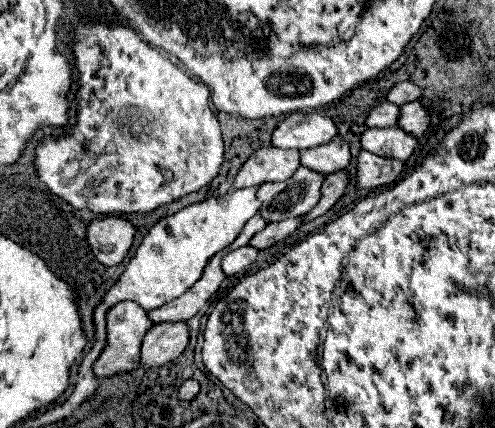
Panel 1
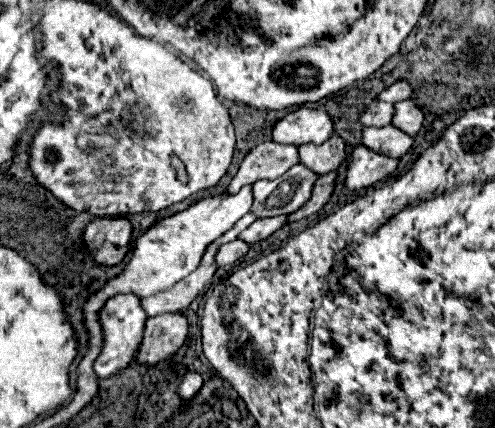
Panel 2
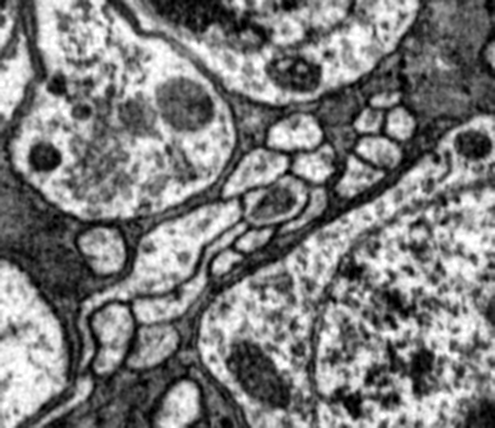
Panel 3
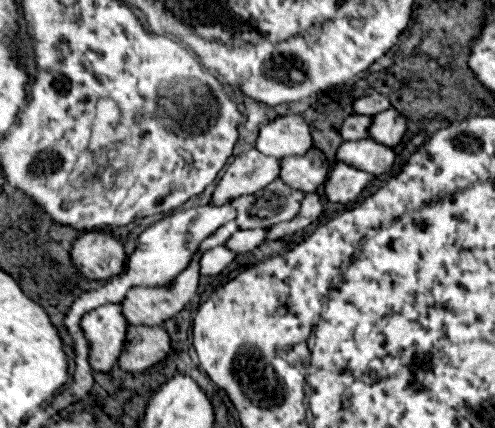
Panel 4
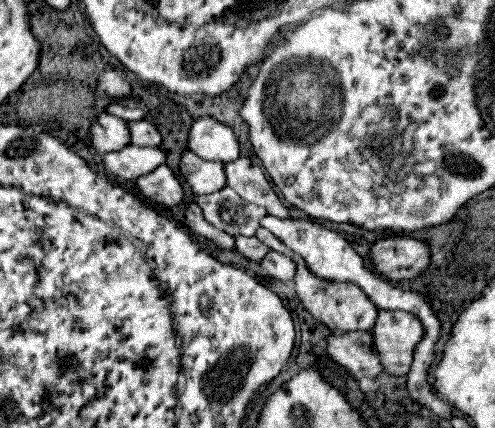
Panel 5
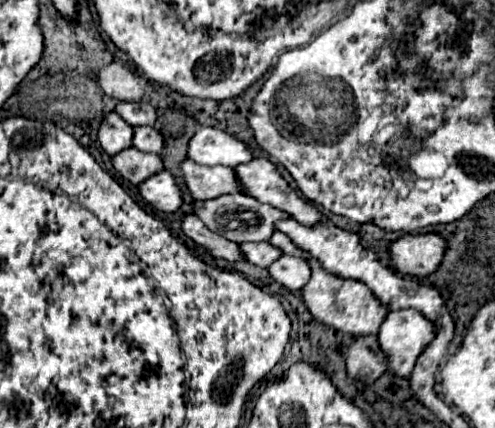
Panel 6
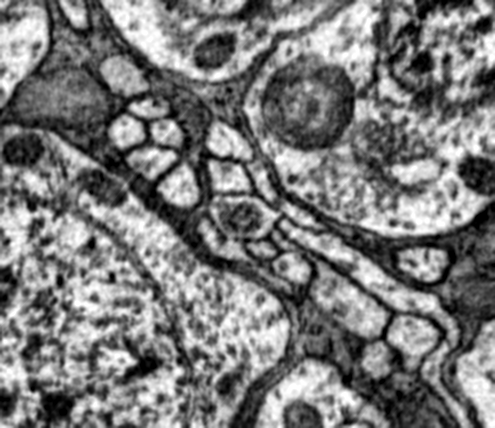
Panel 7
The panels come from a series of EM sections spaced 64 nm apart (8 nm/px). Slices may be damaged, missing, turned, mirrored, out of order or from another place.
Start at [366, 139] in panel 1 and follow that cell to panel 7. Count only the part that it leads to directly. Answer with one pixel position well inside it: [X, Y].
[153, 163]

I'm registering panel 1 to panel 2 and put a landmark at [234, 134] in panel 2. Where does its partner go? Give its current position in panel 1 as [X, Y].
[226, 140]

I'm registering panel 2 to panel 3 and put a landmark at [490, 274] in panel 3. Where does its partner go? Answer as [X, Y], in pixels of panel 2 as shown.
[486, 279]

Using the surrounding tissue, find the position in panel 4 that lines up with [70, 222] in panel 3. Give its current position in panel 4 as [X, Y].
[71, 228]

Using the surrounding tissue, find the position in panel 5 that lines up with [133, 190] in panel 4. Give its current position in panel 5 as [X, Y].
[355, 194]

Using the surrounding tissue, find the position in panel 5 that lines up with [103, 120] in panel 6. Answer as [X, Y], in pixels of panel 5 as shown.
[102, 124]

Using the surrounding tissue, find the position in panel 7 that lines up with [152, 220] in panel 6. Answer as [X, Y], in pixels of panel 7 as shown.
[158, 219]

